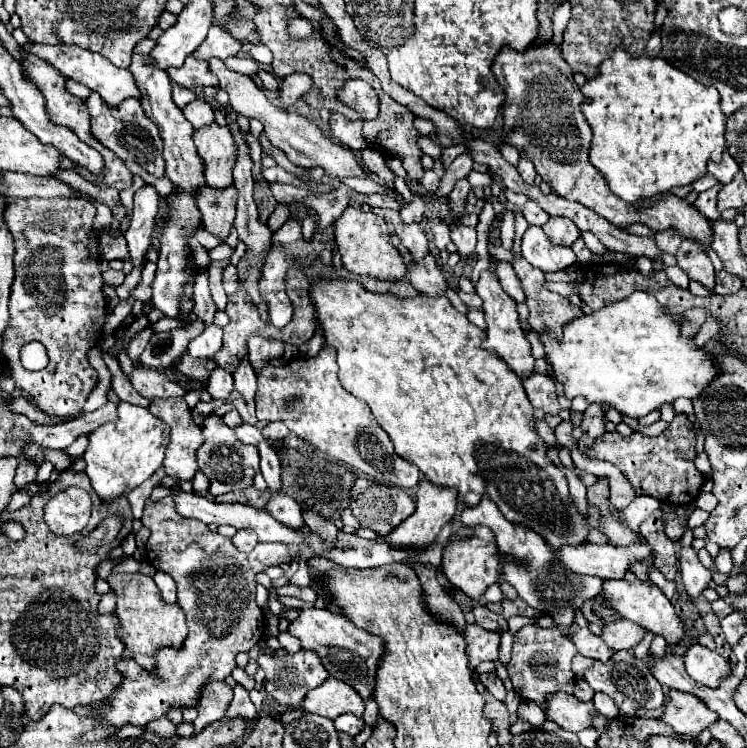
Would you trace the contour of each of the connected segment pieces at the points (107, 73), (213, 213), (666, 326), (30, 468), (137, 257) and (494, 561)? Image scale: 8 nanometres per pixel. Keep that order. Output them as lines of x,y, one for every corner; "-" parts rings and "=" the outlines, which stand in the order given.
29,43
29,45
23,45
23,49
25,51
35,51
35,55
39,55
47,63
51,63
67,79
83,83
91,91
99,93
103,97
103,101
107,105
111,105
111,107
117,107
119,103
123,103
129,97
135,97
135,99
141,97
139,87
137,87
137,83
135,83
135,79
133,79
133,75
131,75
129,69
117,69
117,67
113,67
113,63
107,63
107,59
103,59
101,55
95,55
95,53
87,51
87,49
81,49
77,45
65,45
65,43
59,43
55,47
47,47
47,45
35,47
35,43
=
203,187
199,191
199,209
203,211
203,223
209,233
225,241
231,233
233,219
235,219
235,187
227,189
211,189
=
635,291
623,301
605,305
599,311
571,321
563,329
561,341
551,337
547,331
541,331
539,337
545,343
547,359
551,359
555,375
565,387
567,399
583,395
589,403
605,403
629,417
645,417
651,411
661,411
665,403
671,405
679,397
695,401
703,389
721,373
715,355
705,347
695,345
693,337
683,337
681,321
671,319
667,315
667,309
643,291
=
19,461
17,475
15,475
15,485
21,489
21,487
25,487
29,483
35,483
35,477
37,477
35,463
23,463
23,461
=
145,185
135,193
135,205
131,215
131,225
125,231
129,259
135,269
143,267
147,261
147,251
151,247
151,233
157,225
159,195
151,185
=
473,527
471,535
467,539
461,541
453,541
451,545
447,545
443,549
443,573
445,577
457,587
461,589
465,595
469,595
471,599
481,599
485,589
493,583
497,583
499,577
499,555
497,555
497,547
495,547
495,535
489,527

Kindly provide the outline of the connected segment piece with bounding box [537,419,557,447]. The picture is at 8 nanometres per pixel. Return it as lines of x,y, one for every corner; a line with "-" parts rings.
539,419
539,421
537,421
537,433
539,433
539,435
541,435
541,439
547,443
547,447
551,447
551,445
555,445
555,443
557,443
555,433
553,433
553,429
547,425
547,421
545,421
545,419

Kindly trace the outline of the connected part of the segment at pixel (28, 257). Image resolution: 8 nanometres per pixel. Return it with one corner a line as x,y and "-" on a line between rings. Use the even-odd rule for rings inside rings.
13,199
7,203
5,207
5,223
7,227
11,229
13,237
15,237
15,281
11,285
11,295
9,295
9,313
11,313
11,321
9,321
9,327
7,331
3,331
3,347
1,347
1,355
7,359
7,365
11,369
11,377
15,379
15,387
25,391
35,403
37,407
51,415
51,417
77,417
81,411
83,411
83,405
87,401
87,395
91,393
91,389
97,385
97,371
91,367
89,359
87,359
87,351
91,347
97,345
97,341
101,339
103,335
103,321
105,321
105,311
107,311
107,305
105,305
105,295
101,291
103,287
103,279
101,279
101,271
99,271
99,239
95,237
93,233
93,217
95,217
95,205
93,203
71,203
71,199
-
31,341
39,341
45,345
47,349
47,357
49,357
49,365
41,371
27,371
21,361
19,361
19,351
25,343
31,343

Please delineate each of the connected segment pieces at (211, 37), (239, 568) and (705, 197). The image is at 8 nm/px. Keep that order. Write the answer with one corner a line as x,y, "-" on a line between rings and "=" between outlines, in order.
213,25
205,37
205,41
195,49
195,59
227,59
231,55
237,55
241,51
241,45
221,27
=
167,495
165,499
153,503
147,501
145,513
143,513
143,525
149,527
151,537
147,541
147,559
155,569
161,569
169,573
175,583
177,583
177,601
183,607
187,615
187,625
189,625
189,637
185,639
181,649
161,649
157,651
157,669
153,673
147,673
143,667
139,667
133,659
123,657
119,661
119,671
123,673
123,683
115,689
115,693
95,707
95,713
99,713
95,719
111,723
115,729
121,729
125,723
133,723
139,727
145,727
149,721
155,721
159,717
165,717
171,709
185,709
185,707
197,707
201,689
209,681
223,681
231,671
237,667
235,657
237,653
247,653
253,649
263,633
265,633
265,623
263,623
263,611
255,603
255,575
271,565
279,565
289,561
287,547
281,543
259,543
251,553
239,553
229,537
223,537
215,531
209,531
205,523
199,523
195,519
181,517
175,509
173,495
=
717,183
715,187
711,187
711,189
703,191
703,193
699,193
697,201
693,203
693,205
697,207
697,211
703,213
703,215
707,215
707,219
711,219
711,221
721,219
721,213
719,213
719,209
717,209
717,193
719,193
719,187
723,187
723,185

